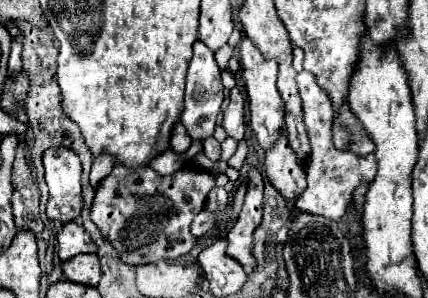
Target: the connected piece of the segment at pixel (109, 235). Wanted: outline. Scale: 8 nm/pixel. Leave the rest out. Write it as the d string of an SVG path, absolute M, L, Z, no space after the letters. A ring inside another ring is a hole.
M192 163L180 171L162 177L150 167L128 171L128 167L114 167L108 177L100 181L90 207L90 219L96 223L104 239L116 247L120 261L126 265L144 265L156 261L174 261L196 245L190 235L192 219L202 211L208 191L214 187L214 177ZM126 215L132 215L126 219Z

